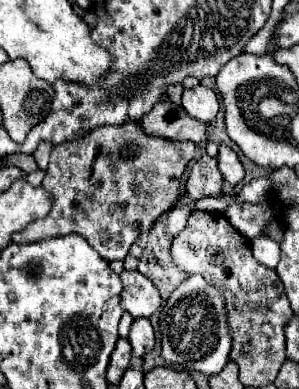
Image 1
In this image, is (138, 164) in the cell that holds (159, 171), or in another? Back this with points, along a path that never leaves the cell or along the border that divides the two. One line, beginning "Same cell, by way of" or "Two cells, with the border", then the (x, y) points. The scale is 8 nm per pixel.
Same cell, by way of (152, 162)

